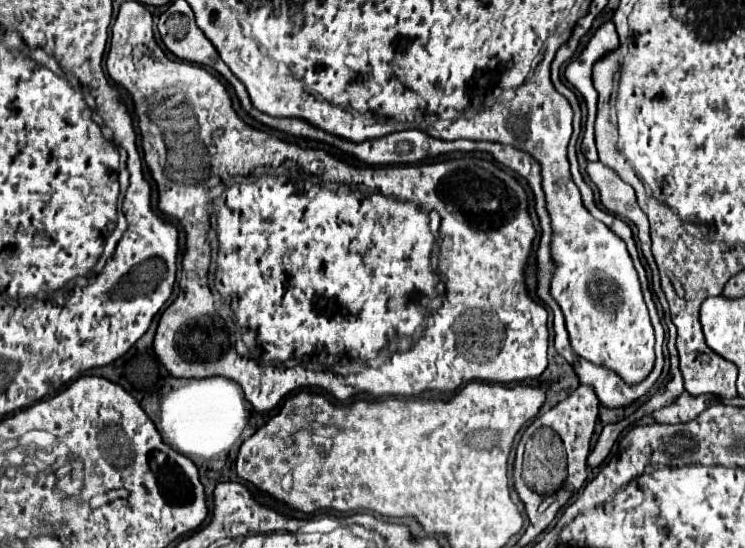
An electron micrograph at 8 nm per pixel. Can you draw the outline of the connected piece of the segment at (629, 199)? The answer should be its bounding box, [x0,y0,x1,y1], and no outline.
[586,161,658,281]

